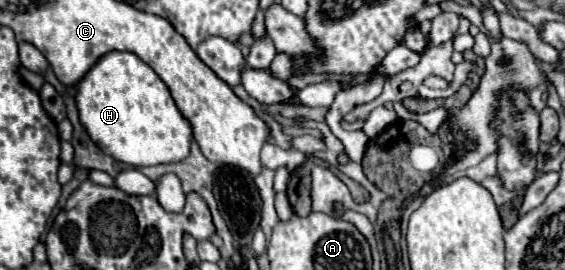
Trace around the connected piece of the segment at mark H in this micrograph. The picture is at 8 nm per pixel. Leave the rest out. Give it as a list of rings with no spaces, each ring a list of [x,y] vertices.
[[[109,52],[77,84],[79,118],[91,140],[109,156],[129,166],[181,162],[189,156],[193,128],[177,108],[165,82],[131,52]]]

